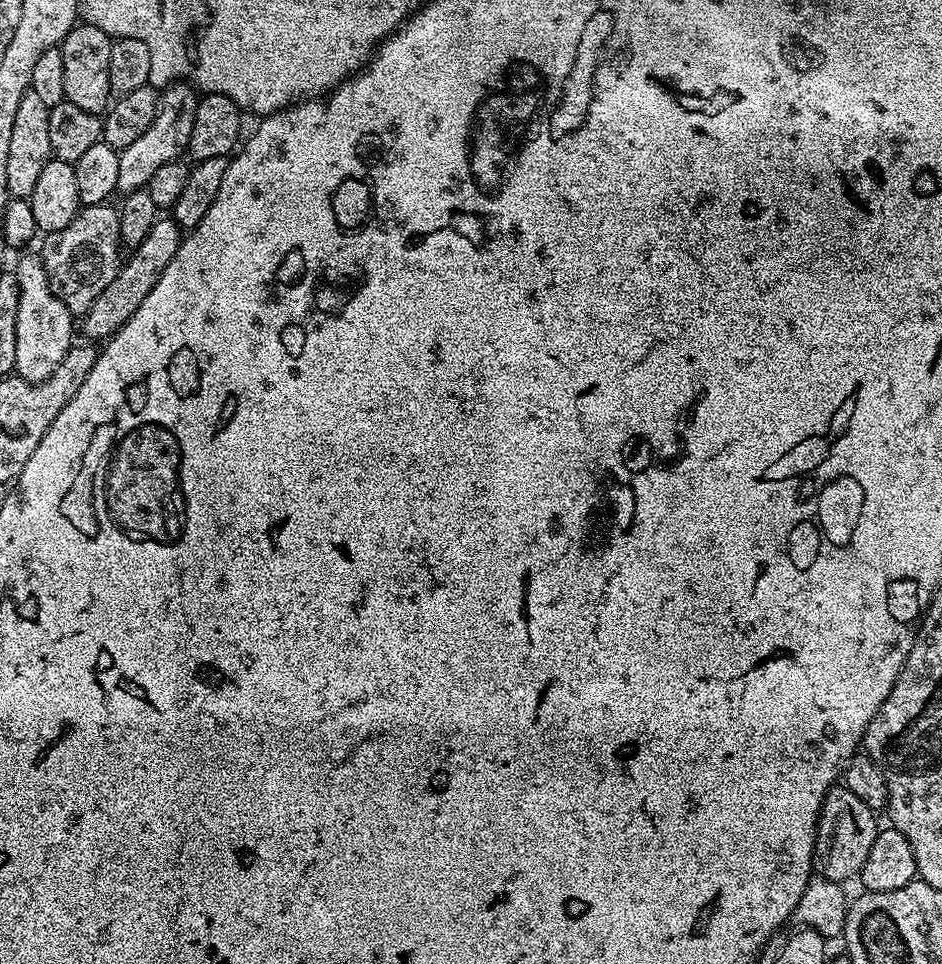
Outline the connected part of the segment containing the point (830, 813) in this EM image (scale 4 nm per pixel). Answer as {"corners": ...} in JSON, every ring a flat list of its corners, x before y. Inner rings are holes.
{"corners":[[833,786,826,794,824,805,820,811,820,822,816,826,816,846,812,853,815,871,825,880,845,882,859,877,862,862,866,862,866,854,870,854,870,846,874,846,874,838,878,831,877,813,866,802,860,801,856,795,843,786]]}

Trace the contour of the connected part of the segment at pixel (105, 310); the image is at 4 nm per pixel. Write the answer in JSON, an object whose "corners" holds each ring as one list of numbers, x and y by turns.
{"corners":[[158,218,154,222,150,234,146,234,146,238,139,246,131,251,129,256,132,257,129,260,127,257,121,263,120,270,110,282,110,286,106,286,106,290,102,290,102,294,98,294,98,298,94,298,90,310,82,318,85,341,107,341,108,337,113,336,119,328,126,326,126,322,134,314,134,310,138,310,138,306,142,306,142,298,146,298,146,294,150,294,150,290,154,290,154,282,158,282,158,278,164,273,166,266,170,266,170,258,174,258,174,254,178,254,181,239,182,229,175,220]]}

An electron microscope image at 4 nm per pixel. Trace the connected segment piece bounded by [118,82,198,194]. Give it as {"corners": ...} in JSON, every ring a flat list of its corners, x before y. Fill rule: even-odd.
{"corners":[[176,82,160,92,160,105,150,130,142,134,130,146,120,152,118,158,118,189,121,193,141,191,151,182,156,170,166,163,179,161,187,153,190,134,194,130,194,114,196,113,197,93,187,83]]}

